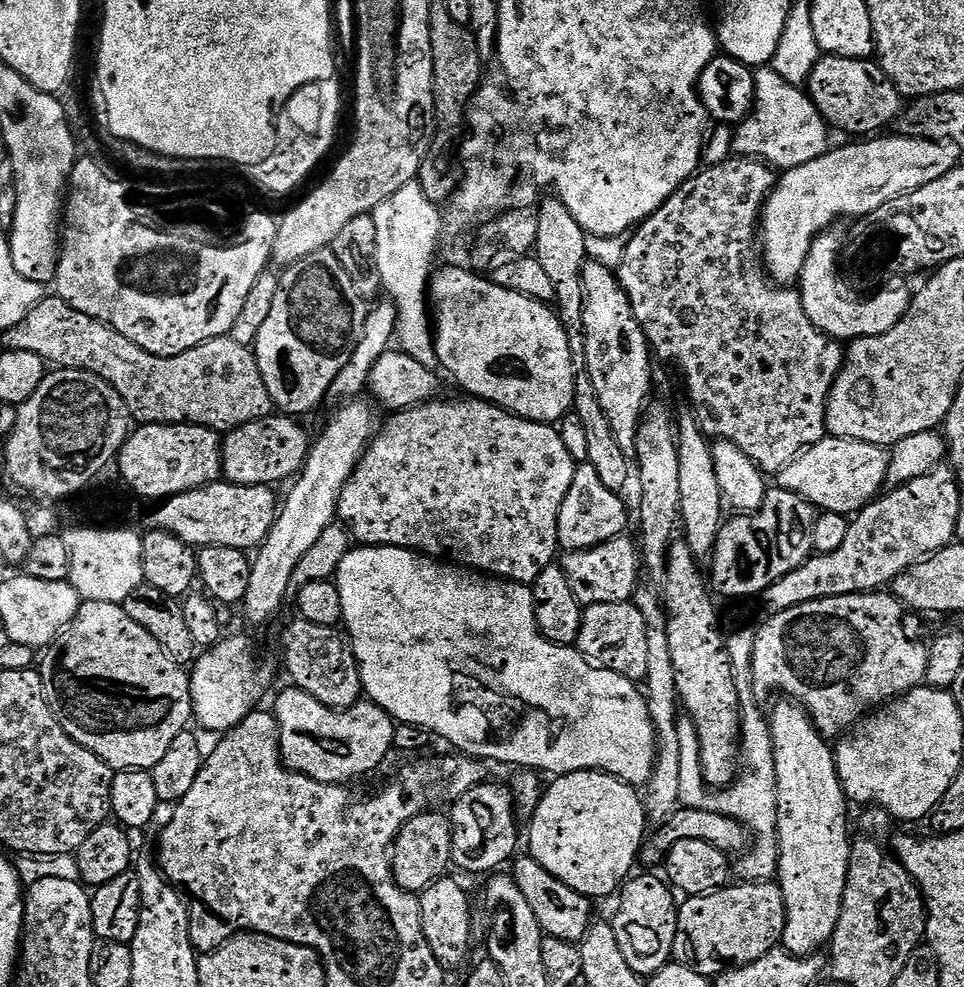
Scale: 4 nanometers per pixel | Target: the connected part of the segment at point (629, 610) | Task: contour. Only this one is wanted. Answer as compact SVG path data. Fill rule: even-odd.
M635 603L587 605L582 618L582 630L578 630L574 647L597 668L622 674L633 682L642 682L646 678L650 641L646 638L646 618L642 618Z

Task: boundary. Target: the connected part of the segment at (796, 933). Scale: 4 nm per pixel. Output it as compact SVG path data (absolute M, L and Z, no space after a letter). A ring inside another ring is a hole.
M781 699L781 704L773 712L770 712L770 723L772 725L772 741L774 742L774 754L776 755L776 789L778 790L778 826L776 827L776 837L780 843L780 861L776 875L780 889L784 894L786 902L786 926L784 927L784 938L782 947L795 956L812 956L821 951L820 947L827 945L831 941L834 930L838 926L838 918L842 914L842 898L846 894L846 878L848 877L848 867L850 867L850 854L852 853L852 840L848 836L848 808L850 801L844 792L843 782L840 780L839 770L836 768L836 753L833 745L817 730L816 723L809 716L807 710L798 702L791 699Z

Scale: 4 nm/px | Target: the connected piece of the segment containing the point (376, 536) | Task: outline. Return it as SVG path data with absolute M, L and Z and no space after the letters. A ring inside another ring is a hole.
M433 398L431 400L425 400L422 404L415 404L413 408L393 411L391 415L389 415L392 417L390 417L385 424L383 421L382 427L373 435L367 450L364 451L364 456L354 470L354 474L348 479L346 486L342 490L340 501L336 507L339 523L348 529L351 539L360 546L371 546L374 548L410 548L413 552L418 552L433 558L443 558L445 561L461 565L465 568L471 568L490 576L499 576L506 580L517 580L520 584L530 586L538 578L538 574L542 574L542 570L546 570L546 566L550 566L557 559L558 549L560 548L560 539L558 538L558 514L562 510L562 502L566 502L566 494L570 494L570 482L574 482L574 474L578 467L578 461L574 458L570 458L570 453L567 452L566 445L562 443L559 427L516 416L512 412L505 410L505 408L499 408L497 404L491 404L489 400L481 400L479 398L463 398L464 400L440 399L441 398Z

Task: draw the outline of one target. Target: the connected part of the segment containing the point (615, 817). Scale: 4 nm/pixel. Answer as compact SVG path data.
M589 770L586 772L567 772L565 776L557 776L553 784L543 789L538 806L530 817L532 824L528 828L527 855L532 856L558 882L566 882L570 890L578 890L578 894L589 898L608 896L619 893L622 885L633 875L640 859L640 848L646 839L644 827L649 827L650 821L646 811L645 801L635 787L611 776L608 772Z

